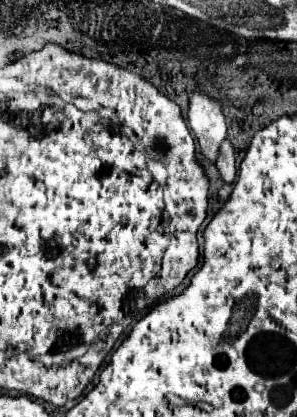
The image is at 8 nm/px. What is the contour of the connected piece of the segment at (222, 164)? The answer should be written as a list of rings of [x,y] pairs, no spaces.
[[[225,140],[225,142],[221,144],[221,154],[219,154],[219,158],[217,158],[215,166],[217,166],[217,170],[219,170],[221,178],[223,178],[227,184],[233,184],[237,170],[235,170],[233,146],[231,146],[231,142],[229,142],[229,140]]]

